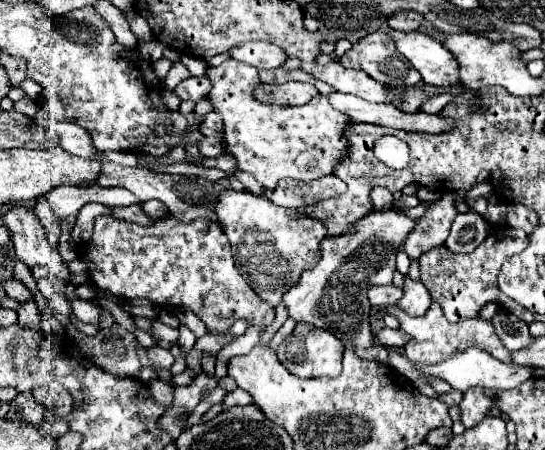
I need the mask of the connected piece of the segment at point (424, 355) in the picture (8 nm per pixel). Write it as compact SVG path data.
M432 302L432 306L428 308L428 312L420 318L412 318L408 316L406 312L398 310L398 306L388 306L388 314L396 316L400 320L400 328L412 336L412 340L408 342L408 346L404 346L404 352L406 356L412 360L412 362L424 362L424 364L436 364L436 362L442 362L444 358L450 358L450 354L454 352L460 352L460 350L466 350L466 348L480 348L480 350L486 350L488 354L492 354L494 358L502 360L502 362L512 362L511 352L508 352L492 322L488 320L482 320L482 318L470 318L470 320L462 320L462 322L448 322L444 318L444 312L440 310L440 306L436 302Z

